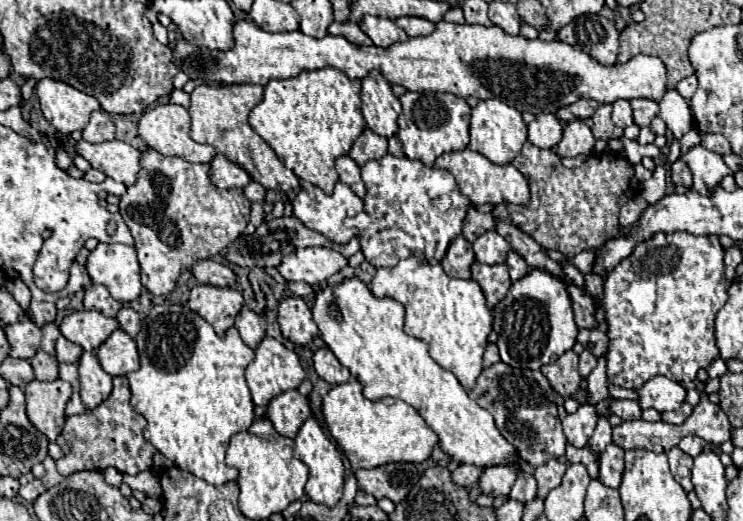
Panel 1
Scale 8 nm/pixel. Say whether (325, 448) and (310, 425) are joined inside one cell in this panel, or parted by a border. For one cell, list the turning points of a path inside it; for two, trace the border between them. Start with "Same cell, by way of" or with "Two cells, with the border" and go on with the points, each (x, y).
Same cell, by way of (319, 438)

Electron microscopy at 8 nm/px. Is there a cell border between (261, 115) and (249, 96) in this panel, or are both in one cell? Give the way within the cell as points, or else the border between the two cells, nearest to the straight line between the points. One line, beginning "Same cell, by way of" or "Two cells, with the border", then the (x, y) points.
Two cells, with the border (264, 86), (263, 100), (251, 111), (249, 125), (275, 151), (275, 155), (283, 162), (283, 165), (287, 169), (292, 170), (300, 180)

